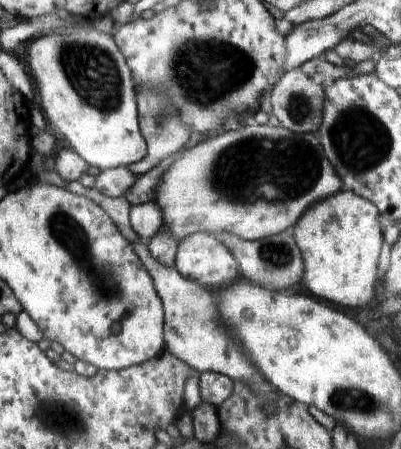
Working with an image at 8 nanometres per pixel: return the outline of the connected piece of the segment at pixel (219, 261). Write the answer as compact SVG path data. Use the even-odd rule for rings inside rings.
M191 234L178 242L175 266L179 274L213 288L231 284L237 274L237 262L221 238L214 234Z

